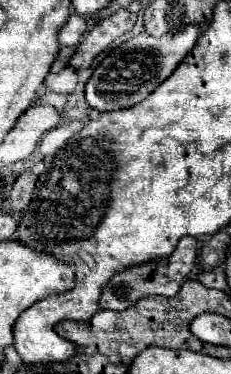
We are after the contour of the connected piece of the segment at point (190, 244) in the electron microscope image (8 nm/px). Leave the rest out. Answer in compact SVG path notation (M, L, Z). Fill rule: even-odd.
M184 237L180 239L176 251L166 257L166 259L158 259L158 261L150 261L150 263L144 263L144 265L138 265L138 267L130 267L130 269L124 269L120 273L116 273L110 283L106 285L106 289L102 291L102 297L100 297L100 309L112 309L112 311L124 311L128 307L132 307L136 301L140 301L142 297L148 297L148 295L164 295L164 297L174 297L184 279L190 275L190 271L194 269L194 263L196 263L196 239L194 237Z

